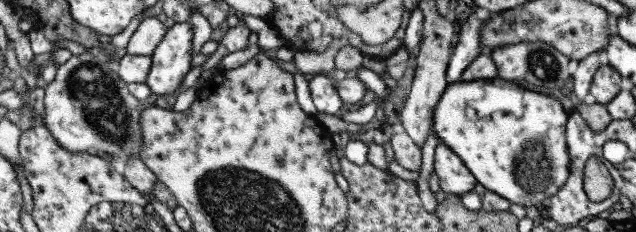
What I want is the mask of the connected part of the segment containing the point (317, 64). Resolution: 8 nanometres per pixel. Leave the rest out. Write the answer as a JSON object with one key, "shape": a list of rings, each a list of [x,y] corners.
{"shape":[[[346,38],[332,40],[324,52],[294,52],[291,61],[294,63],[296,72],[311,75],[327,75],[334,68],[334,55],[348,44]]]}

